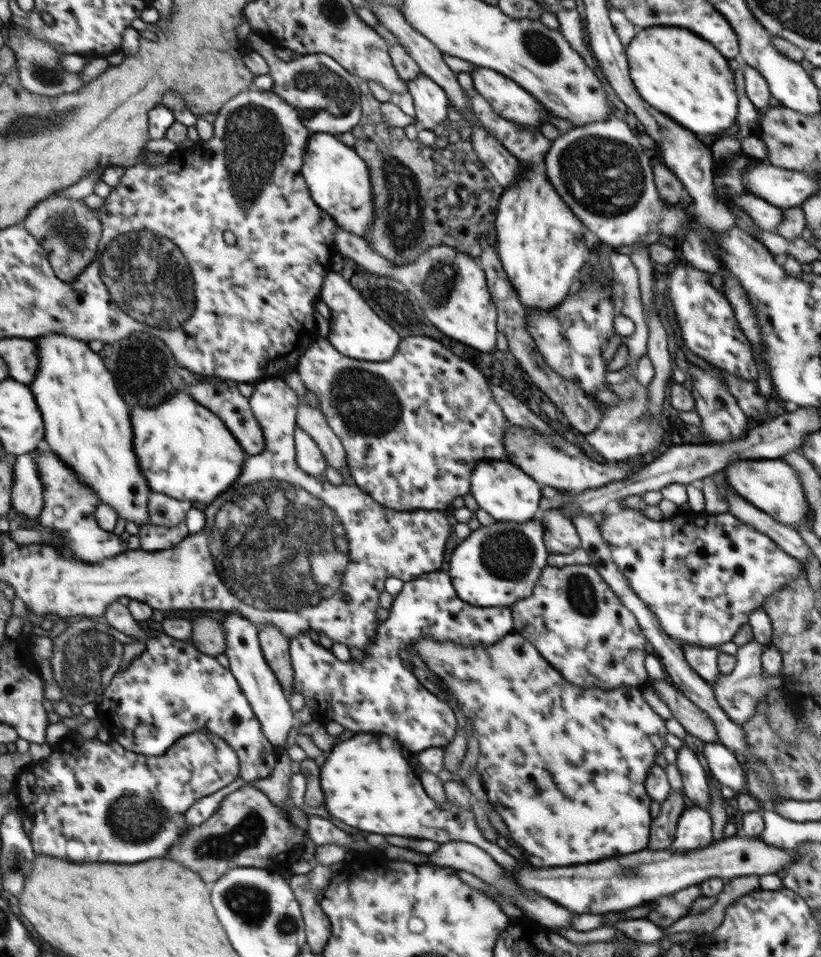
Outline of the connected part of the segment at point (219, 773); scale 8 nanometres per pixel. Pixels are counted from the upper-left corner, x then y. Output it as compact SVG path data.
M209 730L191 732L180 738L164 755L146 756L125 749L112 740L109 743L82 739L69 732L53 746L44 763L30 764L16 776L22 811L31 821L31 841L34 851L70 862L116 862L136 864L148 858L164 856L172 844L188 832L186 812L199 800L227 787L239 778L238 753Z

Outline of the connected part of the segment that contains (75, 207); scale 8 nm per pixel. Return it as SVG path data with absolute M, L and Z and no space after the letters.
M56 191L55 194L50 195L47 199L37 204L35 208L32 208L28 218L23 220L22 226L32 236L35 236L48 252L52 269L59 279L73 282L95 258L100 256L102 248L98 244L102 242L103 223L99 219L98 212L90 210L88 206L84 206L82 199L68 200L68 198L62 198L63 191Z

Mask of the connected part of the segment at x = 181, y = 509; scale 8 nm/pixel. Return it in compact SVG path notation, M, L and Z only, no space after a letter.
M151 491L149 515L152 525L173 527L185 520L188 503L164 493Z

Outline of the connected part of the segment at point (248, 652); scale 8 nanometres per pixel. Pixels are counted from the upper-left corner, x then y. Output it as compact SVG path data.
M228 613L222 626L226 633L225 654L229 658L230 672L239 681L240 688L243 689L245 696L250 701L251 707L263 727L264 734L273 744L276 752L284 753L286 752L285 742L288 738L288 732L292 726L297 724L296 716L288 704L288 696L283 691L274 671L269 667L266 656L264 656L259 640L258 626L240 613Z

